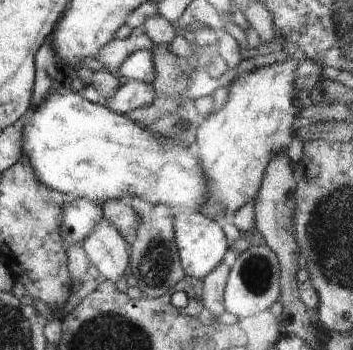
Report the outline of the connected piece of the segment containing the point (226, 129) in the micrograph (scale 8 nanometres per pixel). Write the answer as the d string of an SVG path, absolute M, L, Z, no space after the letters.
M290 55L284 62L254 68L240 74L229 84L226 101L217 110L202 118L196 128L193 149L209 177L212 196L203 209L193 209L194 212L223 222L231 218L236 210L256 198L266 166L276 154L286 152L294 136L293 120L299 116L302 108L311 103L309 96L321 78L322 66L311 59L299 60Z

